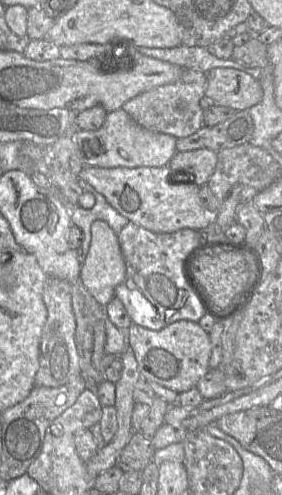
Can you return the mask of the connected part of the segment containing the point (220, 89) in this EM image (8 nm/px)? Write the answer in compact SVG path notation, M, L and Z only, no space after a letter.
M217 67L206 73L205 96L213 105L247 110L263 97L259 80L248 73L226 67Z

